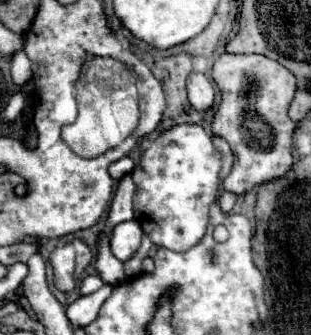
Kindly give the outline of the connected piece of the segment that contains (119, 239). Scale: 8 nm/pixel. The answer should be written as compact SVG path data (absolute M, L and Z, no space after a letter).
M133 219L115 225L115 229L111 231L111 253L119 261L127 261L137 251L141 237L143 237L141 225Z

